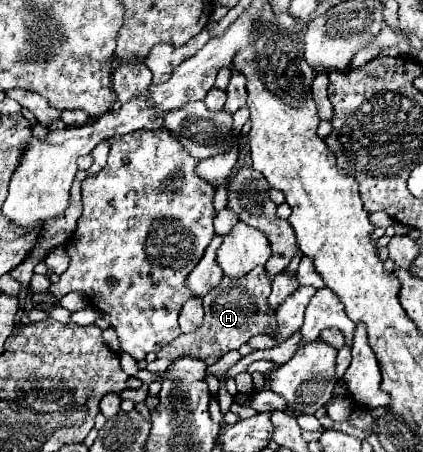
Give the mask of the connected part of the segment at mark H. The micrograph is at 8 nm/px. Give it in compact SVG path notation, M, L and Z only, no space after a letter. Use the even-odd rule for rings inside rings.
M255 267L241 279L223 277L223 281L211 289L205 301L205 323L195 333L181 334L157 353L154 362L147 365L147 370L153 373L166 371L169 365L183 354L201 357L207 365L215 363L223 353L239 349L251 335L269 333L277 329L275 313L267 307L267 297L271 293L271 281L265 273L265 267Z

